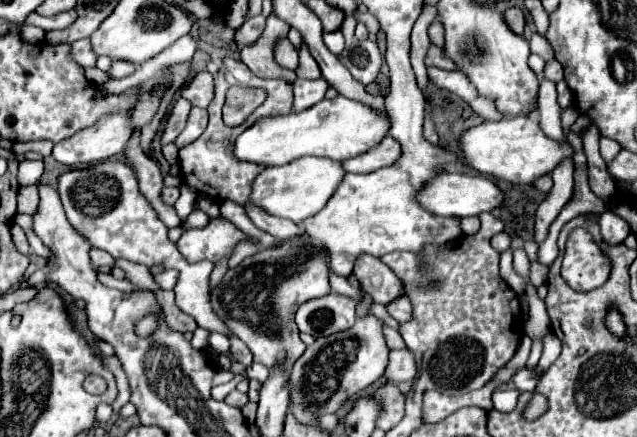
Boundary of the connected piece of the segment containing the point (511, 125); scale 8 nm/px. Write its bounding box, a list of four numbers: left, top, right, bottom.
[460,114,574,184]

